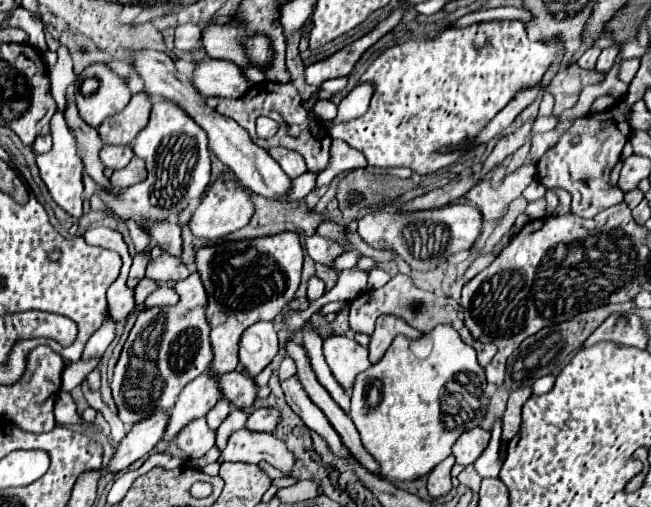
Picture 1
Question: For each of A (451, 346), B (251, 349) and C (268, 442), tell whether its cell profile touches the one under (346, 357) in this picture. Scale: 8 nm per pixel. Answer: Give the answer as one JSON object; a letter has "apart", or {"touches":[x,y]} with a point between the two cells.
{"A":{"touches":[357,376]},"B":"apart","C":"apart"}

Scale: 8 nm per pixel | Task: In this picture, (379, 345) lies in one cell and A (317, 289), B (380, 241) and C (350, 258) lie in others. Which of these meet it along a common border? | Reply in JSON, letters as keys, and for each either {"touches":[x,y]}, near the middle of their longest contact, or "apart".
{"A":"apart","B":"apart","C":"apart"}

